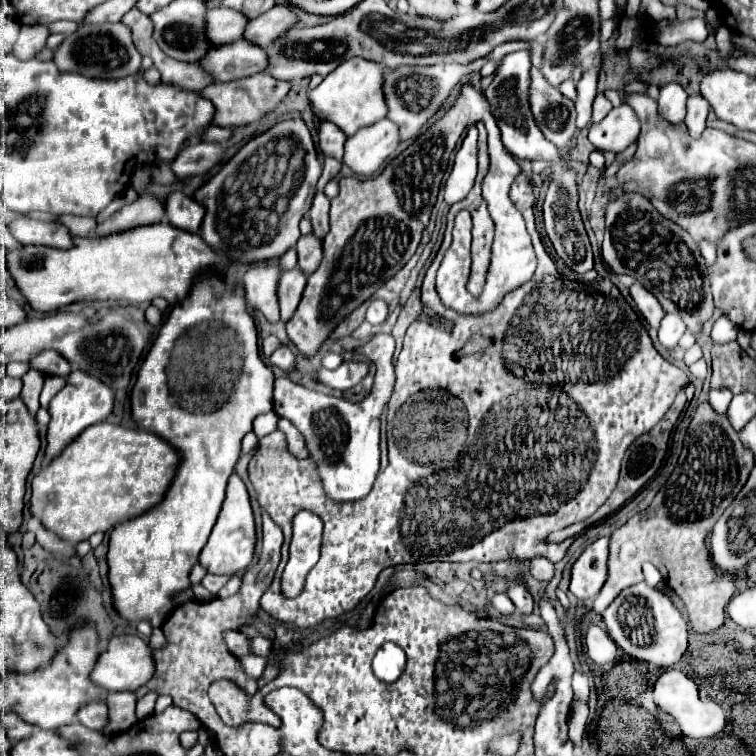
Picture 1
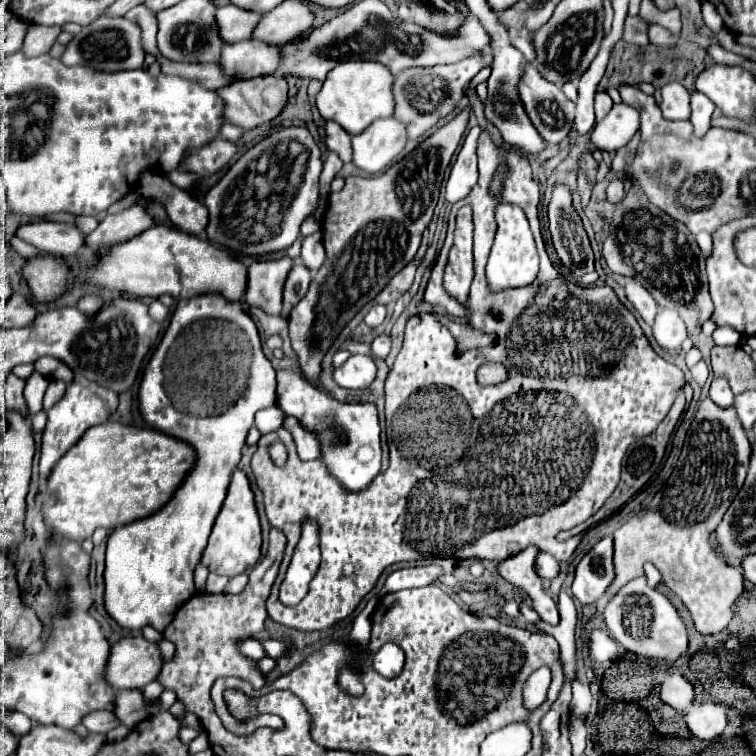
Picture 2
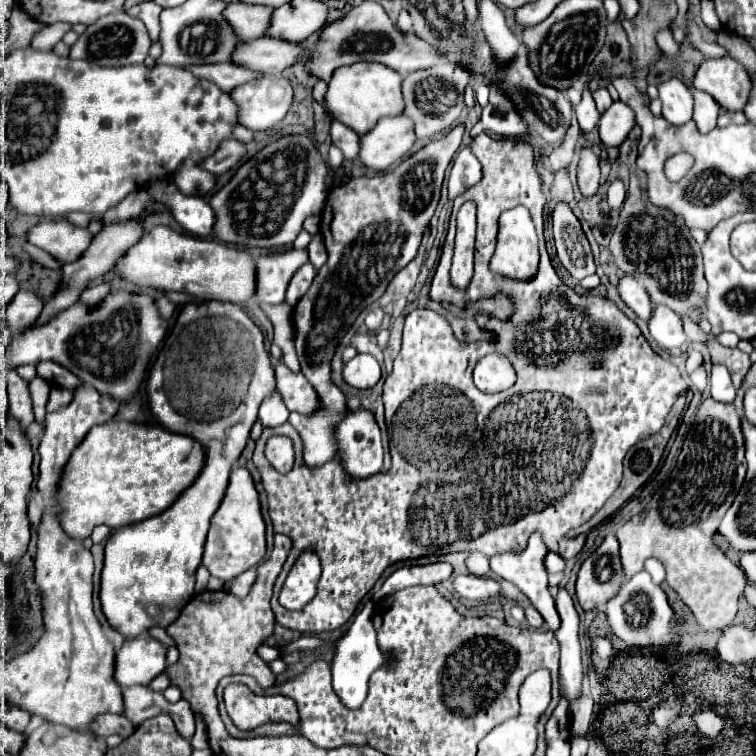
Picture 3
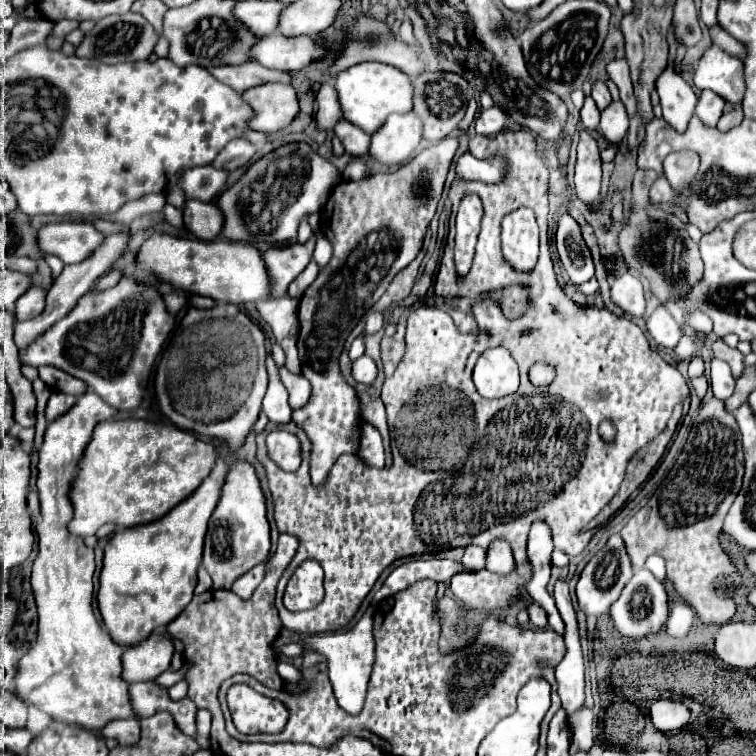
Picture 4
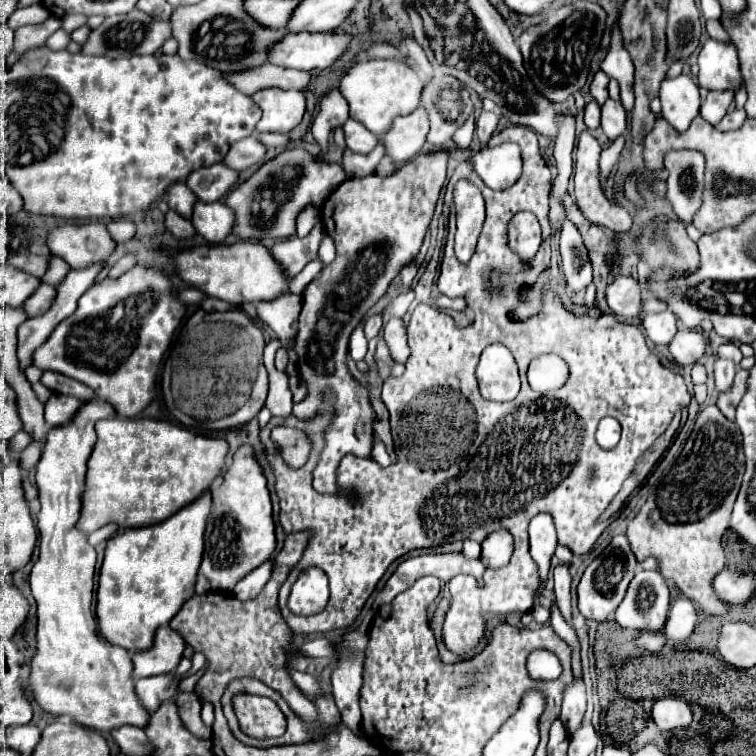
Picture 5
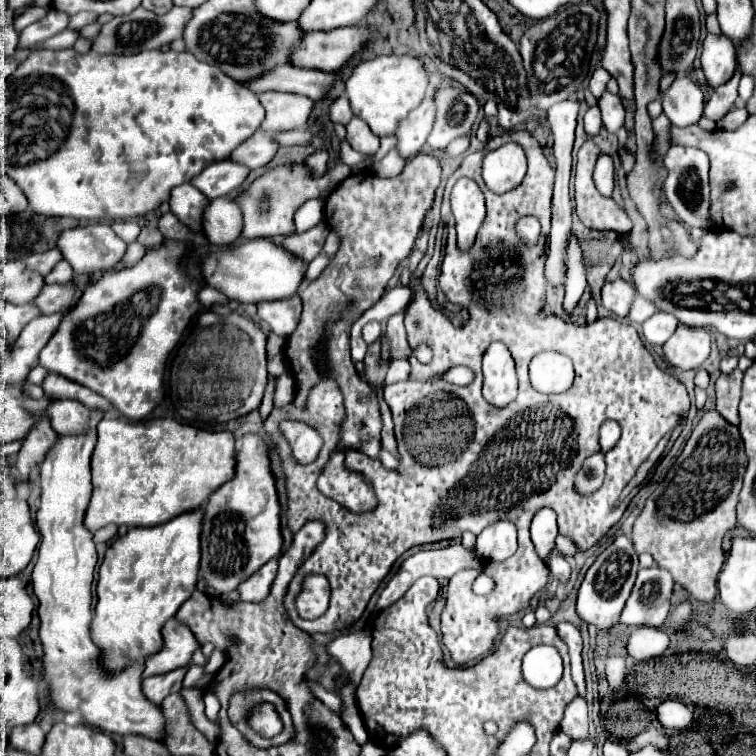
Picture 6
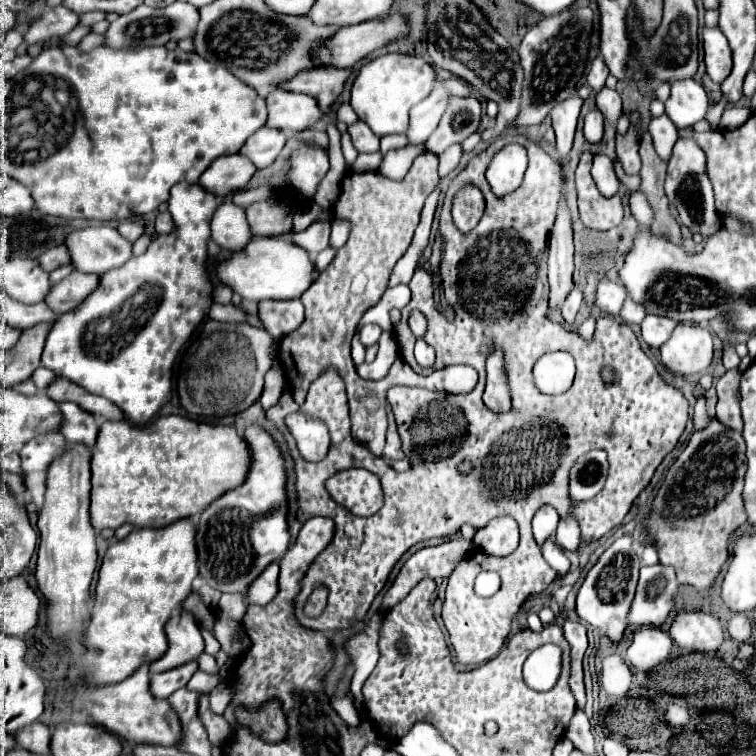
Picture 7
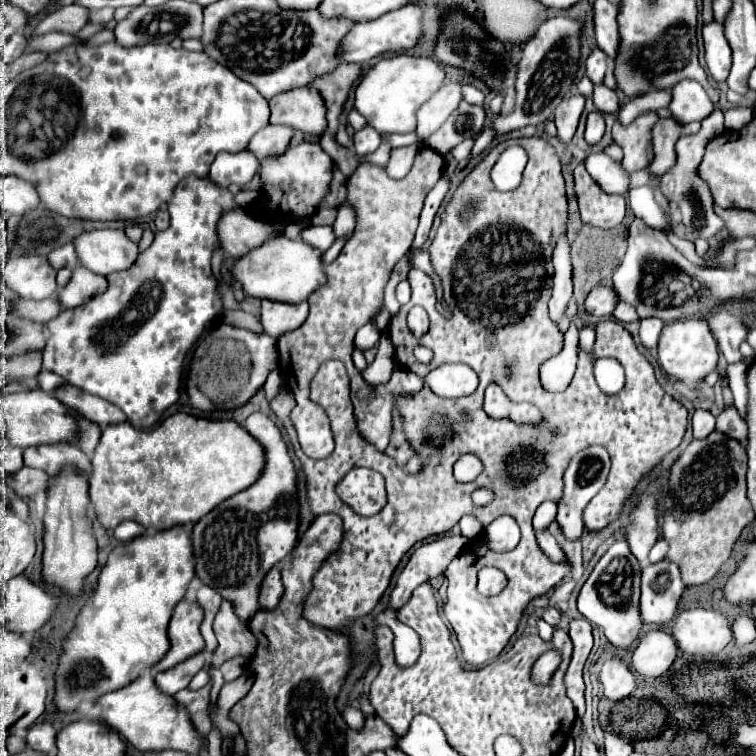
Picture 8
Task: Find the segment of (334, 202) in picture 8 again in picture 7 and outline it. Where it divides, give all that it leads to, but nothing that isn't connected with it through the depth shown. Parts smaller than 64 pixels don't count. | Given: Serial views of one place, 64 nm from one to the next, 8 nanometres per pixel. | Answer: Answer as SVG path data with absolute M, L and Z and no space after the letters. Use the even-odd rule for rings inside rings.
M316 68L306 70L304 74L292 78L292 82L286 82L284 90L298 90L312 94L324 114L332 114L332 106L340 98L344 84L348 76L352 74L352 68ZM328 124L328 136L330 136L330 172L326 174L324 182L320 184L320 190L314 198L314 202L322 208L322 210L330 210L332 204L336 202L336 196L340 194L340 182L344 178L344 156L340 150L340 132L336 128L336 124Z

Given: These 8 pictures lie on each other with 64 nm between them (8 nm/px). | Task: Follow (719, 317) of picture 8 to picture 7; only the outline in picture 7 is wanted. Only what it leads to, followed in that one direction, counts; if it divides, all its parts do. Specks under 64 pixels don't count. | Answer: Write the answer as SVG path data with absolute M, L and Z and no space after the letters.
M730 342L724 344L724 356L722 356L722 360L724 360L726 370L730 370L730 368L738 368L738 364L740 364L740 356L736 354L734 344L730 344Z

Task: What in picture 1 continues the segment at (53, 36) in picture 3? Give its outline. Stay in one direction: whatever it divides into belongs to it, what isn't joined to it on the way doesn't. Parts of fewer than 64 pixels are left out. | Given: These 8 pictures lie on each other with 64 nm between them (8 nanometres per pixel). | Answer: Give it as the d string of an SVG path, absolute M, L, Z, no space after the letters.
M22 26L22 32L14 44L12 54L16 54L18 58L34 58L44 46L46 40L50 36L48 26Z

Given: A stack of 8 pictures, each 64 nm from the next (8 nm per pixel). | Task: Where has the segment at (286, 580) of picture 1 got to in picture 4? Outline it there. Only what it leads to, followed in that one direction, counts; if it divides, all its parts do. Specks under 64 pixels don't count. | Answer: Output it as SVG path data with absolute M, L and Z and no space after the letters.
M304 562L294 572L284 592L284 606L290 612L316 608L324 598L324 572L318 562Z

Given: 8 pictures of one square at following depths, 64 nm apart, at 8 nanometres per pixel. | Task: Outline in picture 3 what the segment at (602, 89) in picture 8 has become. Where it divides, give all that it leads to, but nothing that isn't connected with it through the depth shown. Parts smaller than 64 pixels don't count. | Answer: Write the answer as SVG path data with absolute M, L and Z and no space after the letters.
M614 102L600 118L600 138L604 146L620 146L630 130L634 128L634 114L632 108L624 102Z

